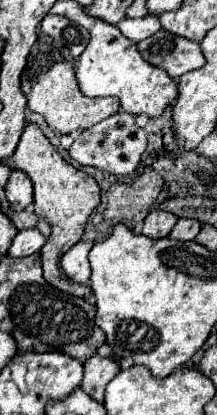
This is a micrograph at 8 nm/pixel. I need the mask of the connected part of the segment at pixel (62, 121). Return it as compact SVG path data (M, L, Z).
M35 42L31 54L27 56L27 66L21 74L21 90L27 98L27 104L33 112L39 112L53 132L59 134L73 134L81 132L107 116L113 116L121 102L117 98L87 98L75 80L73 64L51 44Z

